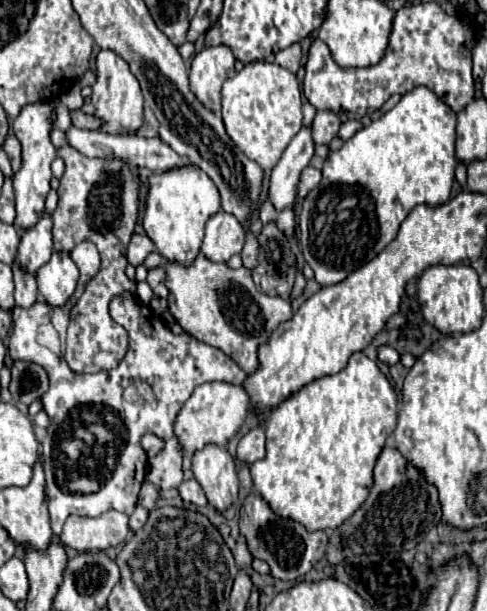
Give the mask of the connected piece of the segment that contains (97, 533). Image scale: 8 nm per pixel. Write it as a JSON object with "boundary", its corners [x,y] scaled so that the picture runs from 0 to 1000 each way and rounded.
{"boundary":[[[220,835],[195,848],[142,845],[121,884],[158,903],[220,900],[257,884],[265,871],[261,845],[240,835]]]}

